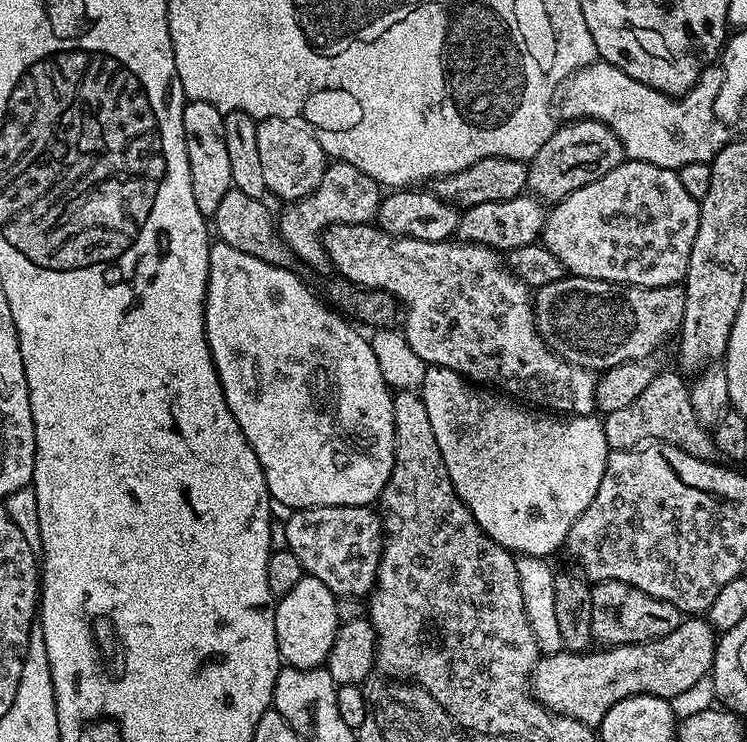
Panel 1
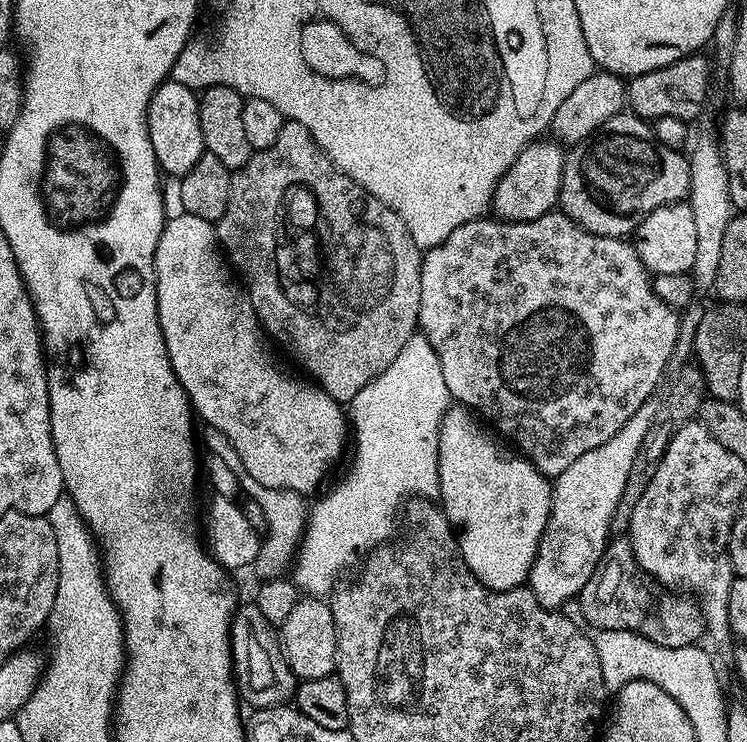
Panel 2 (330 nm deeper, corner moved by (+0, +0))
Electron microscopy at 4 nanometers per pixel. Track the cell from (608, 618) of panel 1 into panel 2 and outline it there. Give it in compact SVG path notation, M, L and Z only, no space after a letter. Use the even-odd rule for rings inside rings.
M616 538L609 543L590 582L586 582L580 592L579 604L583 623L592 630L636 632L642 638L650 638L650 642L658 642L658 646L671 648L691 648L706 636L704 611L699 603L647 576L642 566L638 566L632 544L626 538Z

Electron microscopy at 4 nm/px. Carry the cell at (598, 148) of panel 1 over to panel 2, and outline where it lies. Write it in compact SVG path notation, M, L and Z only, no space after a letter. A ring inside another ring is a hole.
M704 54L687 56L670 66L662 66L658 70L650 70L646 74L638 74L627 81L627 107L635 115L651 122L669 116L682 118L685 122L692 119L704 108L708 100L708 87L712 84L712 68Z

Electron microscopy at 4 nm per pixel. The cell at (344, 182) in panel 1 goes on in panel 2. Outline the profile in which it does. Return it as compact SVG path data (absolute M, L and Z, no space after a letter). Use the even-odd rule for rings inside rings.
M285 120L282 130L278 130L278 138L270 146L253 151L246 166L232 172L230 198L226 202L226 210L222 218L215 221L216 239L231 267L238 273L242 287L248 294L248 300L254 306L256 316L260 319L260 327L269 337L272 336L305 368L303 371L315 383L320 385L330 398L341 402L350 402L369 384L374 377L382 374L402 354L402 346L417 335L420 319L418 310L422 302L422 250L410 238L410 230L406 230L406 222L390 210L374 194L370 194L358 182L354 182L344 173L318 145L312 141L310 130L302 126L302 122Z

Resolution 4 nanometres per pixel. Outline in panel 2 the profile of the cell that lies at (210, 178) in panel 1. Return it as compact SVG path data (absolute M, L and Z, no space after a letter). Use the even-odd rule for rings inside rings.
M169 78L156 87L148 107L148 133L161 173L168 175L169 172L173 178L186 175L194 166L194 162L204 156L200 101L197 93L189 88L185 81Z

